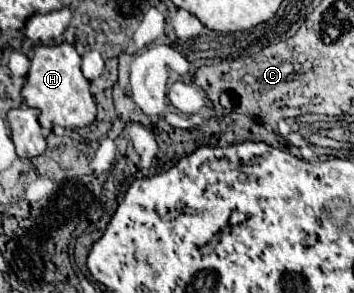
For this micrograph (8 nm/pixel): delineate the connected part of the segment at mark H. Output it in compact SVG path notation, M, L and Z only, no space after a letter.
M69 43L35 45L31 69L21 95L29 107L41 111L39 123L43 128L61 126L81 129L95 119L95 99L89 91L89 81L81 73L81 57Z

